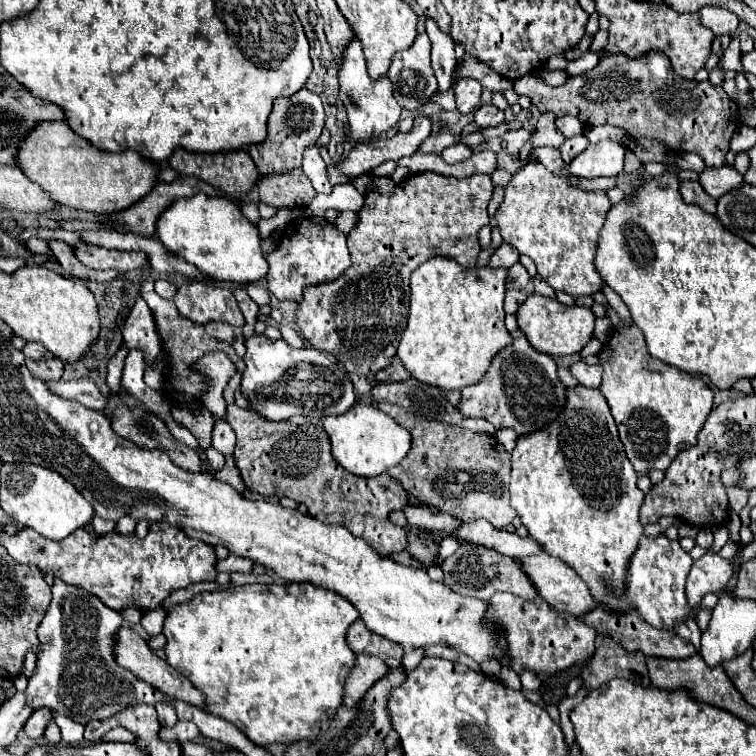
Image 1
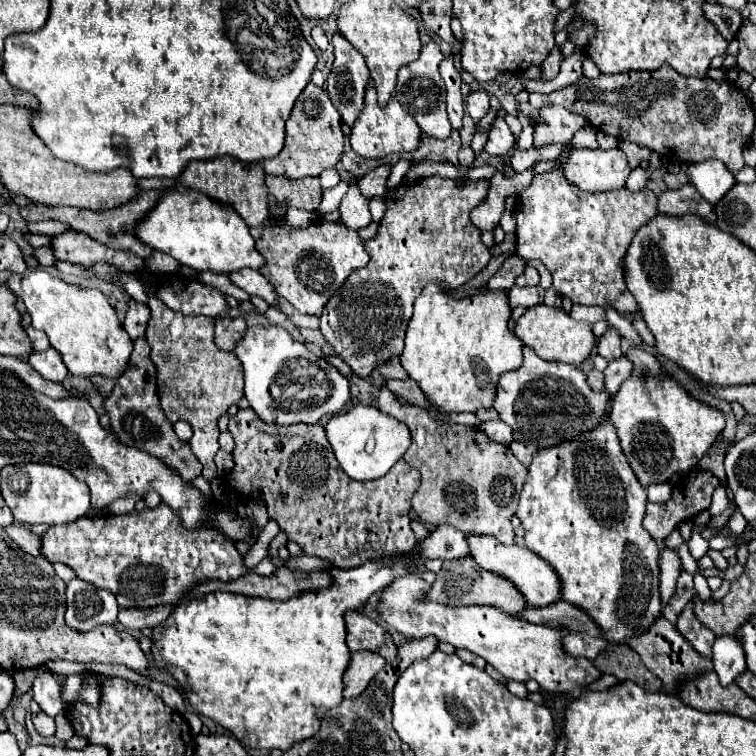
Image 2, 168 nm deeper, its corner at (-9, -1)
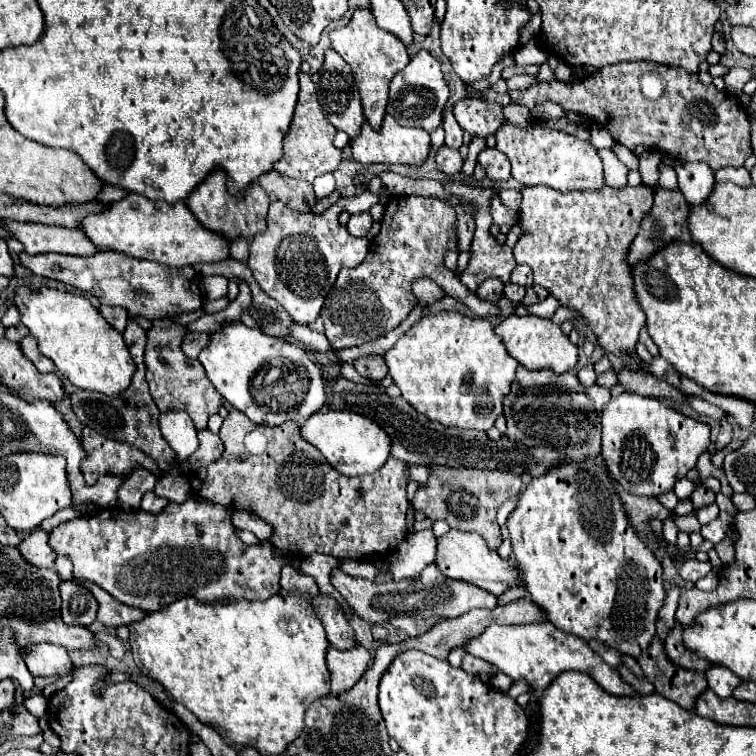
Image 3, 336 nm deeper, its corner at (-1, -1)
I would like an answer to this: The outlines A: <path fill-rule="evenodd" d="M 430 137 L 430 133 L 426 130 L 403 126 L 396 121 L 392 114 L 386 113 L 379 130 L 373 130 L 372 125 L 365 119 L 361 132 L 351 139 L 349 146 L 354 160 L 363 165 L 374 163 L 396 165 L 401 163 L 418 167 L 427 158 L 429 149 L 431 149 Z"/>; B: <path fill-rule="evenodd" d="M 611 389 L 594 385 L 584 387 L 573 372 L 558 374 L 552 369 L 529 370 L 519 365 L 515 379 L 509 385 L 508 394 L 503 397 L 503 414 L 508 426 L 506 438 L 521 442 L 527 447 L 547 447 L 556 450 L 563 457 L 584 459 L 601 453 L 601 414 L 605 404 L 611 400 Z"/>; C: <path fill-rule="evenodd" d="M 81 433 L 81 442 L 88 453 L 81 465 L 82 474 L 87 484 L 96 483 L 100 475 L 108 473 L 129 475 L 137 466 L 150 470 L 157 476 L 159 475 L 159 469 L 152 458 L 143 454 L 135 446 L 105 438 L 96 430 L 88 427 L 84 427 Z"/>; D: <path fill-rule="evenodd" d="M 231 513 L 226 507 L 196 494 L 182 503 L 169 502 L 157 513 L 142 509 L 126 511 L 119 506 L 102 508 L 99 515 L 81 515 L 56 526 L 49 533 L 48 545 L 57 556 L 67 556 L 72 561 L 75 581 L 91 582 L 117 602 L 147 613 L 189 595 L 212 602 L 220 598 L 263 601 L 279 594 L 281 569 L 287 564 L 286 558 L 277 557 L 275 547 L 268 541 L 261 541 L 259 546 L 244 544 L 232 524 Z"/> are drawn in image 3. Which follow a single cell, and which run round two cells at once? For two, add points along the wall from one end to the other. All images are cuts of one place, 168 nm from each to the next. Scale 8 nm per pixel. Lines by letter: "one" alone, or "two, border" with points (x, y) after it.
A: one
B: one
C: one
D: one

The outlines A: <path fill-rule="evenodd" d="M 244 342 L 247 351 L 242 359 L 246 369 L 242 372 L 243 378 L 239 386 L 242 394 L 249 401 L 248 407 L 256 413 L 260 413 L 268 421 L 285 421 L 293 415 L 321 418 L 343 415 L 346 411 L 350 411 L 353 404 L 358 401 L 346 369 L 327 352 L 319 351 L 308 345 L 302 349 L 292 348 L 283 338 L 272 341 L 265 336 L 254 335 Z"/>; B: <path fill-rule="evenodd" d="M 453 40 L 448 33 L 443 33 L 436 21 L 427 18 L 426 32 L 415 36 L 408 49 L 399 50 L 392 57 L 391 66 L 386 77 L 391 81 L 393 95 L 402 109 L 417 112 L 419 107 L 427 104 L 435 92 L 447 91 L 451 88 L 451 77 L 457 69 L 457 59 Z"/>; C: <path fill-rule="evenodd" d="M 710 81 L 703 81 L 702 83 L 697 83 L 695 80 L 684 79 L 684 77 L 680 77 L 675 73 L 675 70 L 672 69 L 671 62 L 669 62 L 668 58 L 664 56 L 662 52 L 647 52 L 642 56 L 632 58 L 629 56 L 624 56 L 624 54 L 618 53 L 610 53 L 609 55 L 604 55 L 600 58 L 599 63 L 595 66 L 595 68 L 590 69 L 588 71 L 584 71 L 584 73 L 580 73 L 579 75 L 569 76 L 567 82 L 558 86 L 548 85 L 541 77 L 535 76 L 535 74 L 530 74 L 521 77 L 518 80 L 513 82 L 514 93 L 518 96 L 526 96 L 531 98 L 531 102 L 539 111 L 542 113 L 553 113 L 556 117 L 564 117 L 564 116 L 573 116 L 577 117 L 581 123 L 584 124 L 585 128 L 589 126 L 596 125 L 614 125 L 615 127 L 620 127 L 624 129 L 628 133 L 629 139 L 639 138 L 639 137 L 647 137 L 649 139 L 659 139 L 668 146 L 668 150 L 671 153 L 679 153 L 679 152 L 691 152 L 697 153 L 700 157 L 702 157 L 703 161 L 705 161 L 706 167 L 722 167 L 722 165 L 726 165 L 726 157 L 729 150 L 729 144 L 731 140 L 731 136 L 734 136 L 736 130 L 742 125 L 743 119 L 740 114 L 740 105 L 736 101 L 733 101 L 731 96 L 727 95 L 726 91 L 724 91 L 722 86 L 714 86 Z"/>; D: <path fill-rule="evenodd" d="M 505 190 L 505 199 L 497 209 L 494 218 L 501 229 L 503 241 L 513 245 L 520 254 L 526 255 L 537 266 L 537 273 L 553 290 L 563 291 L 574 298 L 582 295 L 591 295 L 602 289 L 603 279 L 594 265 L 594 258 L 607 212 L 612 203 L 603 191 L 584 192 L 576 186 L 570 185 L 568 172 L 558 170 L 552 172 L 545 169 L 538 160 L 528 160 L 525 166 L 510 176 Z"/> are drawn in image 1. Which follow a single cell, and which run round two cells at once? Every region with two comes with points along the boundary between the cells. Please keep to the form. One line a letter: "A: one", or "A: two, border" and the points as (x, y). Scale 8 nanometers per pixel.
A: one
B: two, border (426, 31), (431, 45), (429, 62), (436, 80), (437, 91)
C: one
D: one

